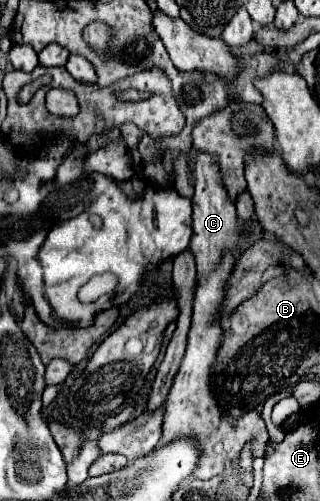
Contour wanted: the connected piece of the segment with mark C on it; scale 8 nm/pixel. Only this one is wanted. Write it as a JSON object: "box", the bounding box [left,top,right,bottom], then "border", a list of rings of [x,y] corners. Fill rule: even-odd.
{"box":[159,154,269,480],"border":[[[197,154],[195,158],[195,196],[193,196],[193,238],[191,238],[191,252],[197,260],[197,276],[199,286],[195,290],[193,300],[193,324],[189,330],[187,352],[181,362],[181,368],[173,380],[171,392],[165,400],[165,414],[163,414],[163,434],[159,446],[171,444],[179,438],[193,438],[199,446],[199,462],[195,466],[193,478],[209,480],[223,472],[227,460],[239,460],[243,446],[251,440],[253,458],[265,454],[265,446],[269,442],[269,434],[265,428],[263,418],[259,412],[251,410],[243,418],[233,420],[221,414],[211,386],[209,374],[215,362],[215,354],[219,350],[219,340],[223,338],[223,330],[213,322],[215,310],[225,296],[225,280],[231,274],[231,266],[235,264],[237,254],[237,240],[239,240],[239,226],[237,226],[237,212],[235,204],[231,202],[225,186],[221,184],[219,164],[211,154]]]}

